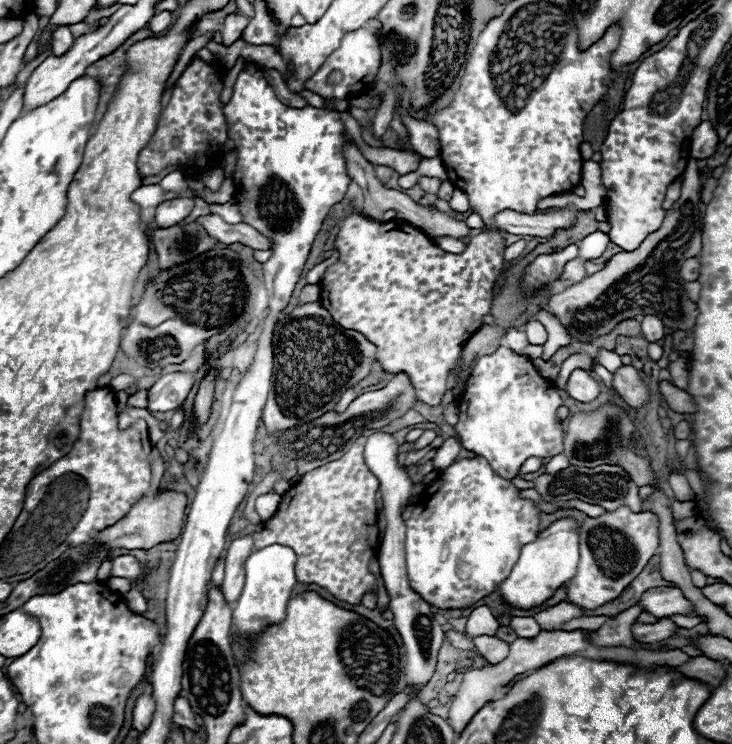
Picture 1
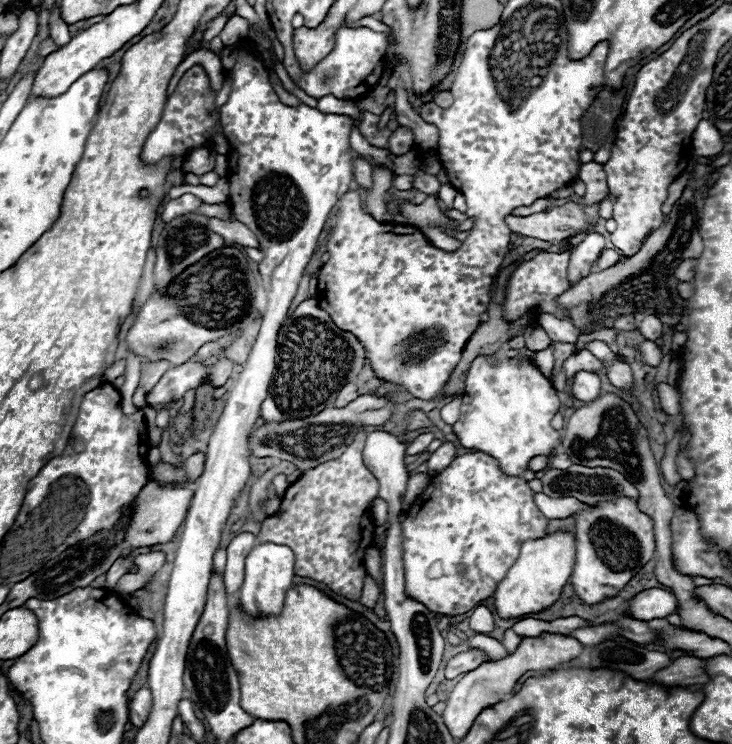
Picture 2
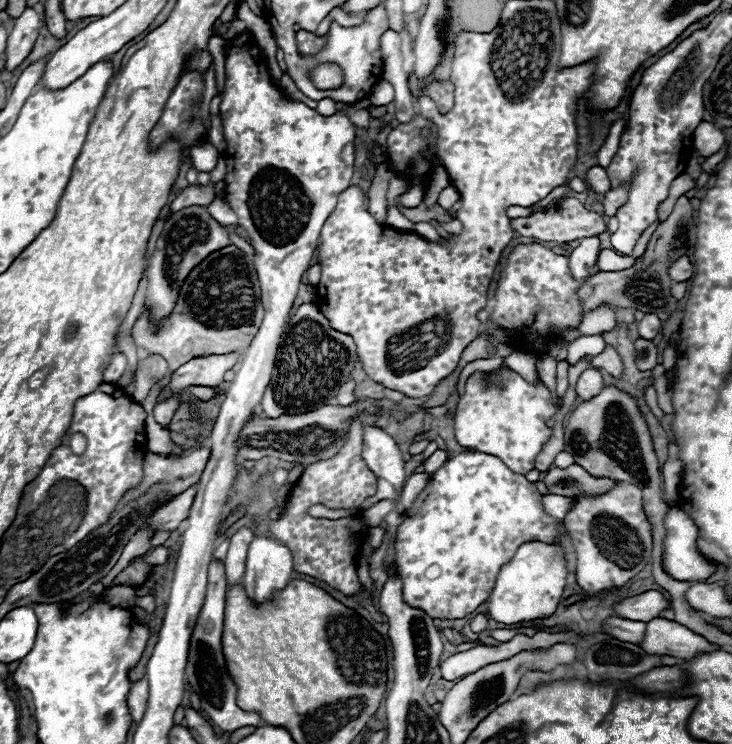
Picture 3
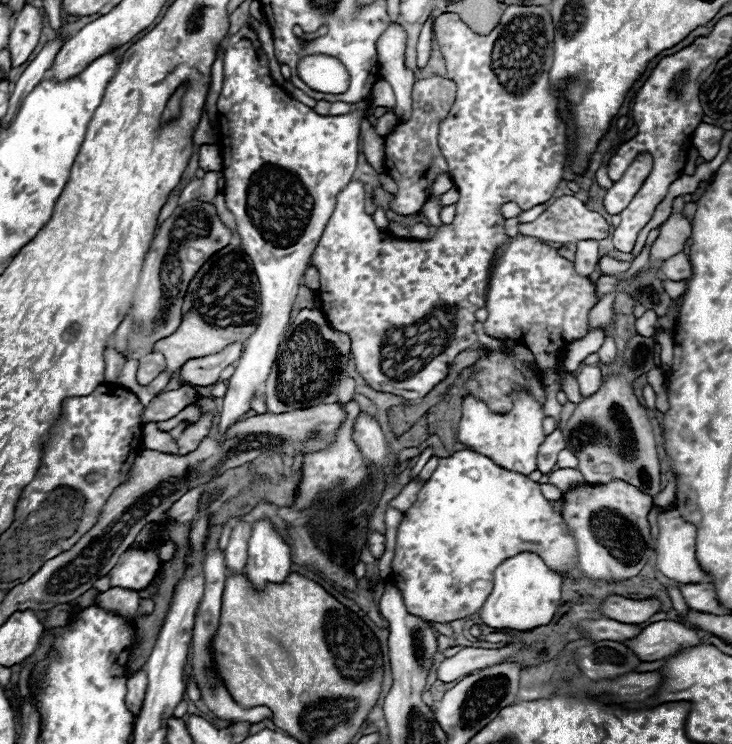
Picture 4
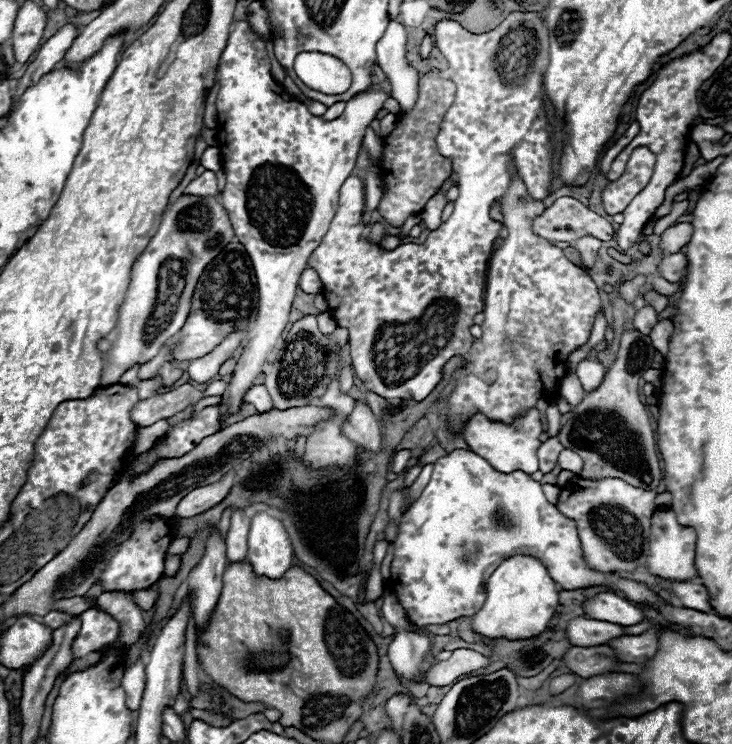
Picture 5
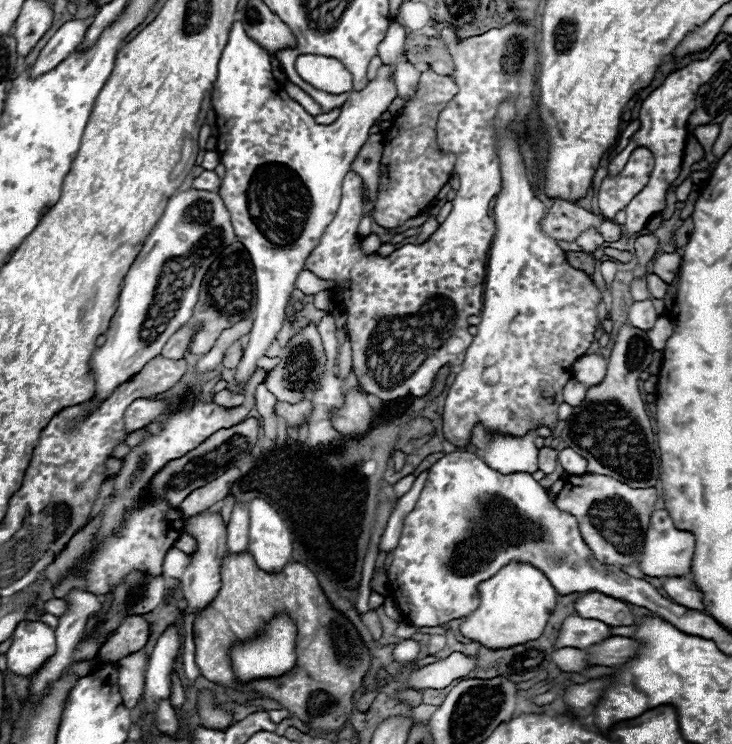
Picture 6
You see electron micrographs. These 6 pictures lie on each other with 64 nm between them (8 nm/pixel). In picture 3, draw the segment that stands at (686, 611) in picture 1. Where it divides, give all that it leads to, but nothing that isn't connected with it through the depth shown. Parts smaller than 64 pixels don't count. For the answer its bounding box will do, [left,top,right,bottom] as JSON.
[614,590,670,622]

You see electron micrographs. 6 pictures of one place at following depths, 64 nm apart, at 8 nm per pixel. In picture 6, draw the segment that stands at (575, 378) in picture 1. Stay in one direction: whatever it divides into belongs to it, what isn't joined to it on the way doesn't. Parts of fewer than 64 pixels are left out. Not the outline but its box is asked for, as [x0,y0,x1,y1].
[572,354,606,388]

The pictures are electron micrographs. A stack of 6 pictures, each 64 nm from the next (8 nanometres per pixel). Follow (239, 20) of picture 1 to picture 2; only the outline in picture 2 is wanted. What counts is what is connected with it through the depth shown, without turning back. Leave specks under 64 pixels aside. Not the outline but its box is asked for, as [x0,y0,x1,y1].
[219,15,248,46]

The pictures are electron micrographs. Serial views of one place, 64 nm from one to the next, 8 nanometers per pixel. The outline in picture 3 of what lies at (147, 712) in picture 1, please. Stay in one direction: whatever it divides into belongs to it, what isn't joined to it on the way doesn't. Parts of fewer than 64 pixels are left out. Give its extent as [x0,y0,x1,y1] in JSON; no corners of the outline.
[126,678,148,722]

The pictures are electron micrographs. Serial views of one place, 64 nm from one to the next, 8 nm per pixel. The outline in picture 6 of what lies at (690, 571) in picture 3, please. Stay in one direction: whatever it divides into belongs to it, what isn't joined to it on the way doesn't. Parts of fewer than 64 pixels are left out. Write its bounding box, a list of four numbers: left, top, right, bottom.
[638,510,694,576]

